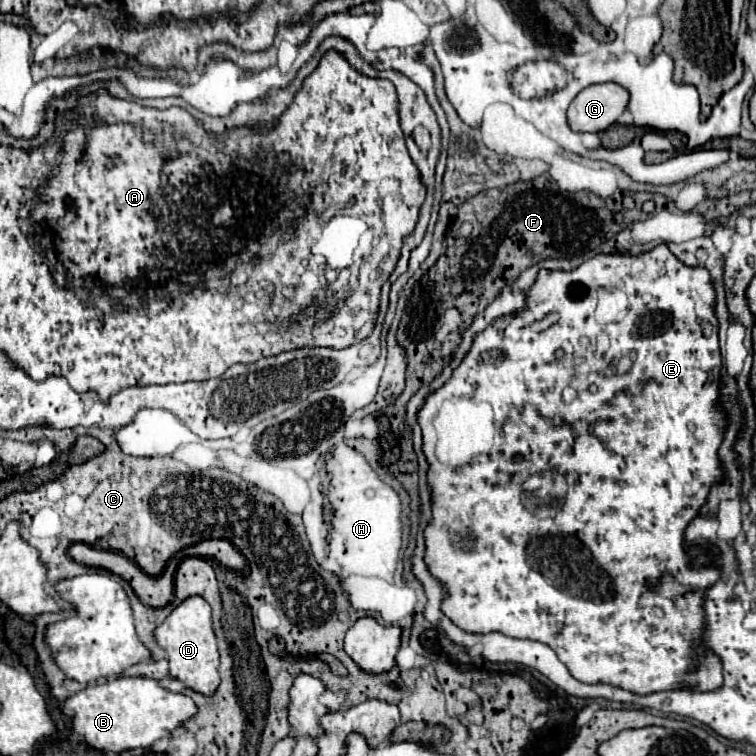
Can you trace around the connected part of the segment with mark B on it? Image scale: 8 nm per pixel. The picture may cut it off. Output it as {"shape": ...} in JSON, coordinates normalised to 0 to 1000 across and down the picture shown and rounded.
{"shape":[[[153,897],[130,902],[87,923],[82,942],[93,950],[95,966],[111,979],[111,984],[138,995],[161,995],[201,987],[206,979],[225,971],[238,955],[254,950],[259,944],[259,934],[249,921],[212,910],[206,899]]]}

